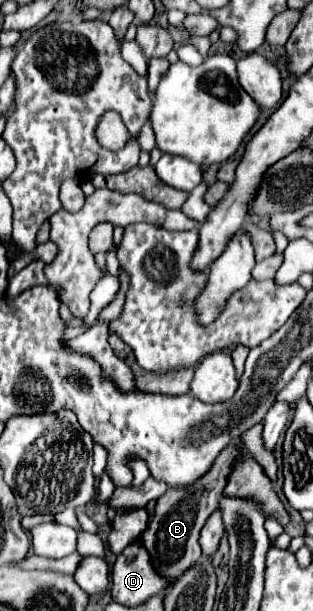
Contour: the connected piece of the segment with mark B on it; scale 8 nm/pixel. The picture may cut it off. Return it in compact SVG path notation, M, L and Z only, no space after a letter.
M230 443L222 449L222 455L214 461L214 467L194 483L194 487L188 487L188 491L168 491L158 497L156 503L156 515L152 523L148 525L144 533L144 547L152 555L152 563L160 575L166 577L180 577L192 563L196 563L202 555L200 549L200 531L206 523L206 519L212 515L214 509L218 509L218 495L222 495L226 487L226 475L230 475L230 467L234 467L234 459L238 459L238 445Z

